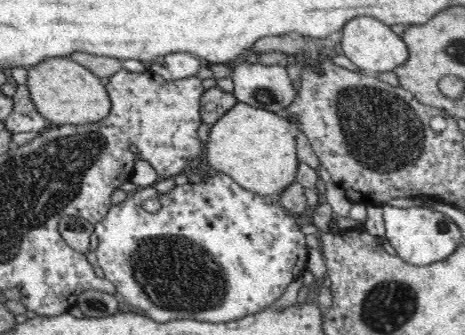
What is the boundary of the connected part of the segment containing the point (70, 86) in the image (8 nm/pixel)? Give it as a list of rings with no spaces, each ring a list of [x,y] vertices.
[[[50,57],[38,65],[28,69],[30,73],[30,87],[32,99],[36,109],[50,121],[50,125],[84,125],[84,123],[98,123],[110,115],[110,97],[100,77],[94,75],[90,69],[82,67],[80,63],[68,57]]]

